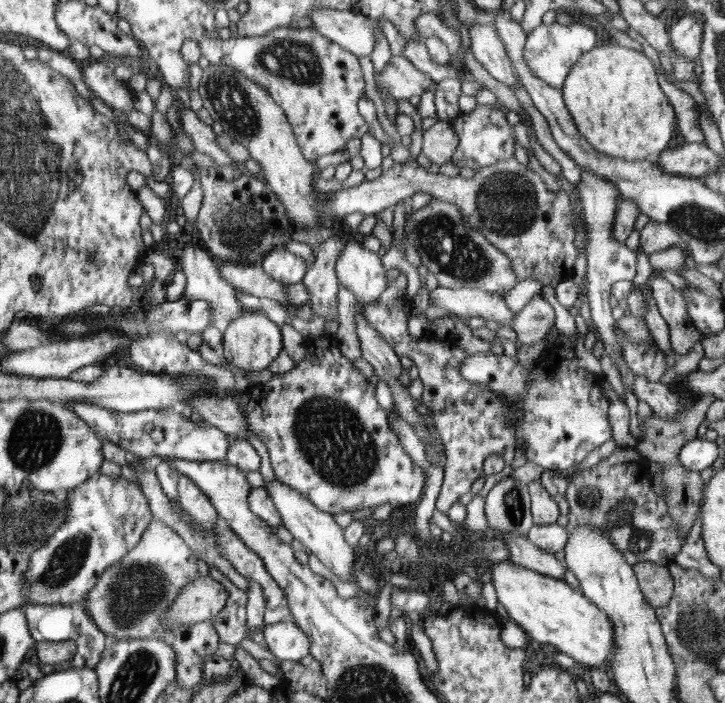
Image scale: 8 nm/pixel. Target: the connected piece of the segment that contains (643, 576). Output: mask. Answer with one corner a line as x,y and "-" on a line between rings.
640,562
633,568
648,604
655,609
666,606
672,599
674,588
674,581
667,565

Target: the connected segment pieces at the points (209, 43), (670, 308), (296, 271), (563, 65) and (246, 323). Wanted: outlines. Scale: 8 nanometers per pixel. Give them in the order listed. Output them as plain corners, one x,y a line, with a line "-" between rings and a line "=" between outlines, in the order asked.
281,27
263,36
235,36
227,40
202,38
199,41
201,56
212,64
224,64
239,69
244,76
267,89
279,104
295,131
306,160
315,162
320,156
344,150
350,138
362,138
368,132
368,123
358,114
358,100
364,96
364,78
355,54
343,49
328,37
321,36
314,28
=
664,278
652,279
650,288
658,310
669,326
669,339
676,358
684,358
701,340
702,334
690,322
683,294
=
275,249
260,262
266,274
286,286
300,283
306,275
307,266
304,259
286,249
=
560,21
550,24
540,24
538,27
527,34
526,45
524,45
524,62
528,64
530,72
538,76
540,80
548,82
548,86
562,90
564,80
570,72
572,65
584,54
598,46
599,33
593,28
582,26
577,22
=
249,311
238,316
228,324
222,336
225,357
228,358
229,363
244,371
266,370
282,352
280,328
264,314
254,314

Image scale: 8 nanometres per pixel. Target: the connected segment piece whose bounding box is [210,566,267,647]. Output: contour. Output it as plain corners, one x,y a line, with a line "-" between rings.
210,566
210,576
224,584
224,588
230,593
227,606
215,616
213,622
219,633
219,640
228,644
238,645
243,638
250,638
262,646
267,645
264,639
264,626
260,630
254,630
254,634
248,630
247,624
247,593
240,590
224,572
220,572
216,566

